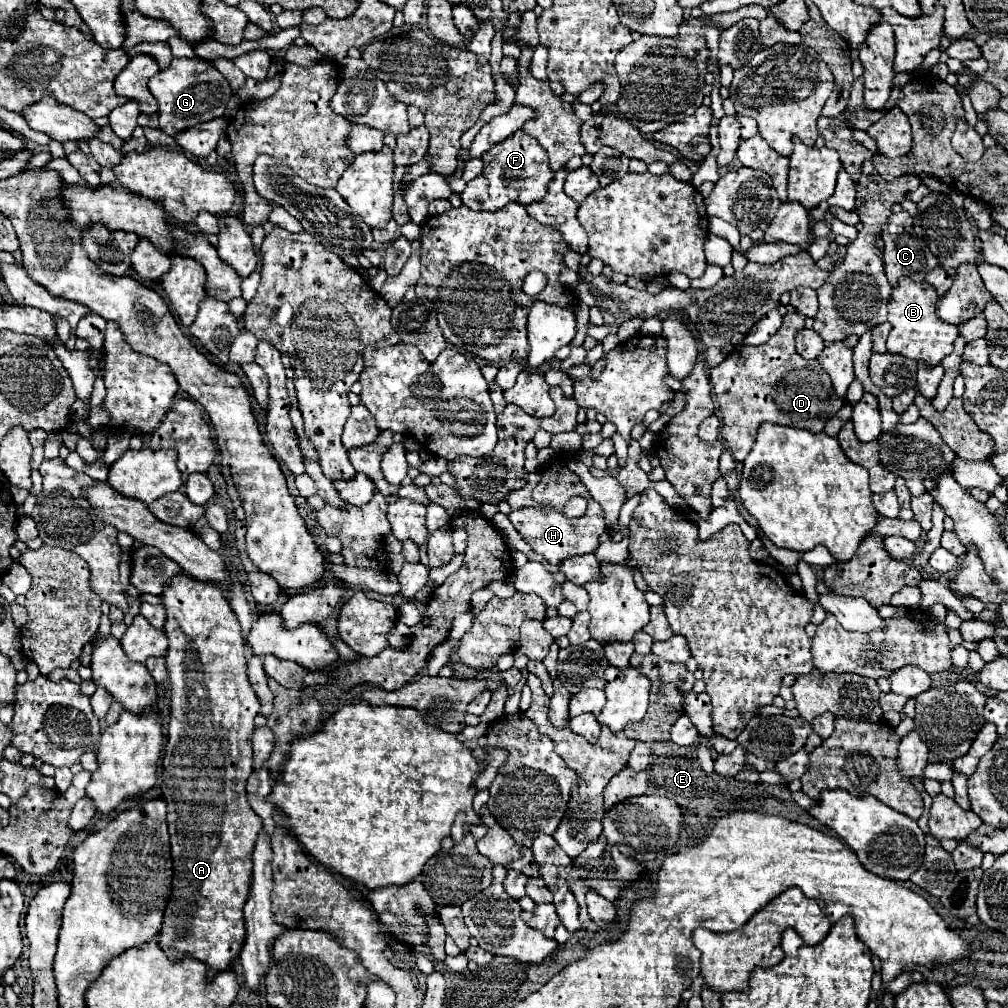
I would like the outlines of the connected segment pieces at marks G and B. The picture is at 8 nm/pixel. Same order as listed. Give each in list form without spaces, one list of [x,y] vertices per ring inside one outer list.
[[[186,57],[172,59],[168,69],[158,71],[158,75],[148,81],[148,89],[158,101],[160,129],[172,137],[188,127],[222,117],[226,111],[226,103],[232,97],[228,81],[214,67],[210,67],[206,61],[196,61]]]
[[[900,279],[900,285],[892,289],[892,295],[888,299],[888,323],[892,323],[892,331],[888,335],[886,349],[890,353],[900,353],[916,361],[926,361],[928,365],[938,365],[952,351],[958,327],[944,323],[936,315],[936,303],[938,295],[930,283]]]

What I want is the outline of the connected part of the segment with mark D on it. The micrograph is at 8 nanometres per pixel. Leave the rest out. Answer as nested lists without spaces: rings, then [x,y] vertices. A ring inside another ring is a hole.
[[[794,341],[778,343],[770,357],[768,343],[758,347],[734,347],[720,365],[710,369],[710,383],[722,413],[722,439],[736,461],[744,461],[750,453],[760,423],[772,421],[820,433],[828,417],[844,405],[844,399],[836,397],[836,393],[834,399],[830,399],[832,383],[828,373],[822,371],[818,361],[802,359],[794,349]],[[768,393],[776,399],[768,399]]]

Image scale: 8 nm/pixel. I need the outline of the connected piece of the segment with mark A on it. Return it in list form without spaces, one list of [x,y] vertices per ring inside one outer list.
[[[182,573],[176,575],[176,579],[170,579],[170,583],[164,585],[162,591],[162,605],[166,609],[166,623],[164,623],[164,633],[170,641],[168,653],[166,653],[166,667],[170,673],[170,687],[172,687],[172,697],[170,697],[170,723],[168,723],[168,743],[166,743],[166,753],[162,759],[162,795],[164,801],[168,803],[168,827],[170,827],[170,845],[172,845],[172,859],[174,859],[174,879],[172,879],[172,897],[170,903],[164,911],[164,927],[160,931],[160,947],[166,951],[166,955],[172,961],[178,961],[186,955],[202,961],[208,965],[208,977],[224,971],[230,967],[232,959],[238,955],[242,943],[244,943],[244,917],[242,917],[242,907],[244,899],[248,897],[248,881],[252,875],[252,847],[256,845],[256,835],[262,829],[262,819],[252,811],[248,805],[246,797],[246,781],[252,773],[252,735],[254,735],[254,717],[260,713],[260,701],[256,699],[256,693],[252,691],[252,685],[248,683],[248,665],[246,665],[246,647],[240,635],[240,621],[236,619],[234,611],[230,609],[230,603],[226,599],[226,591],[210,581],[196,581],[194,577]]]

